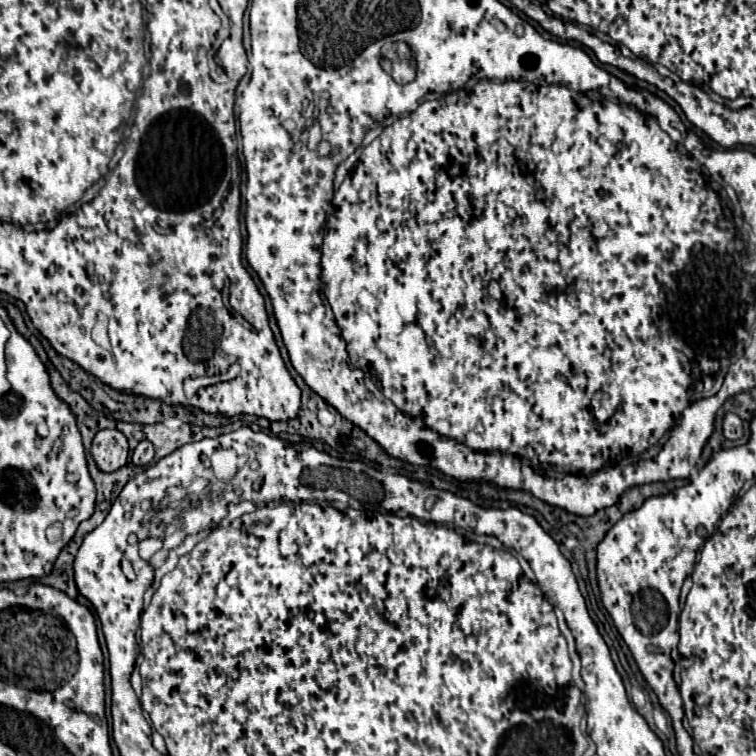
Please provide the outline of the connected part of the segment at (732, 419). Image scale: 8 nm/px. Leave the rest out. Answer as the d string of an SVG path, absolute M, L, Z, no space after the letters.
M727 413L723 419L723 433L731 441L741 439L743 437L743 421L735 413Z

